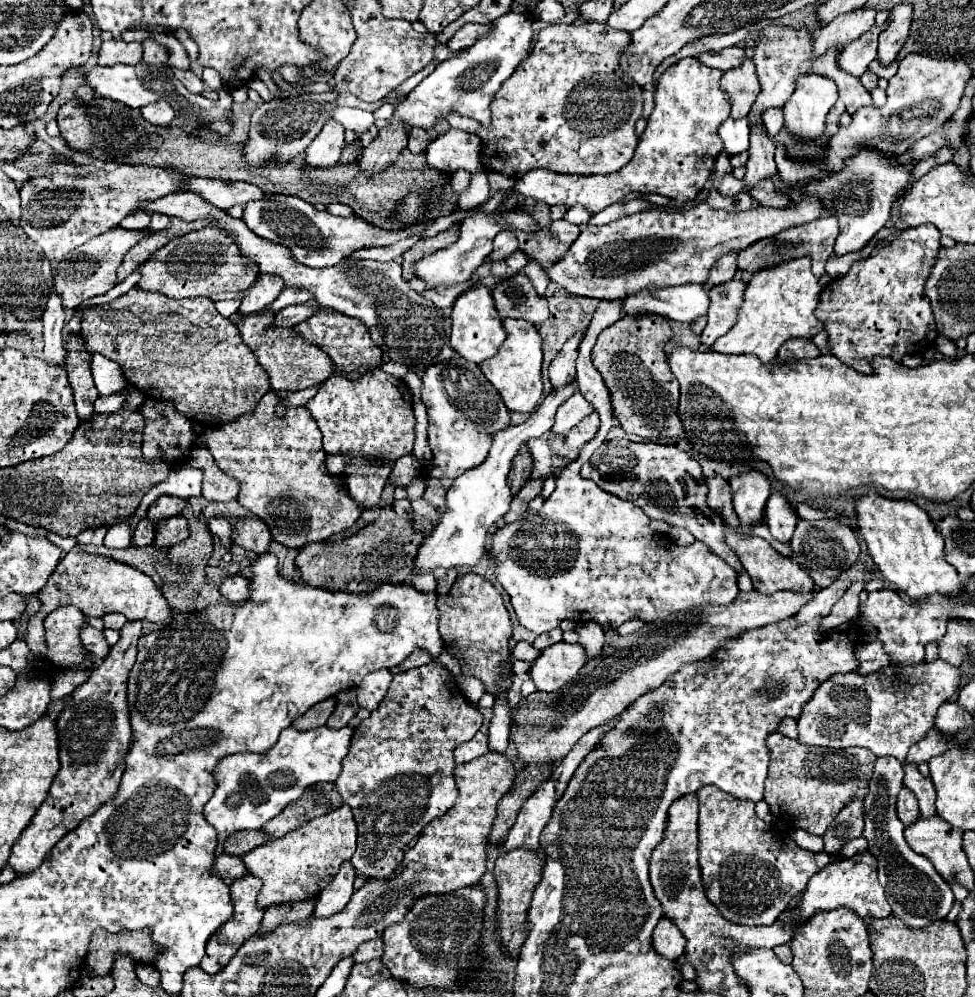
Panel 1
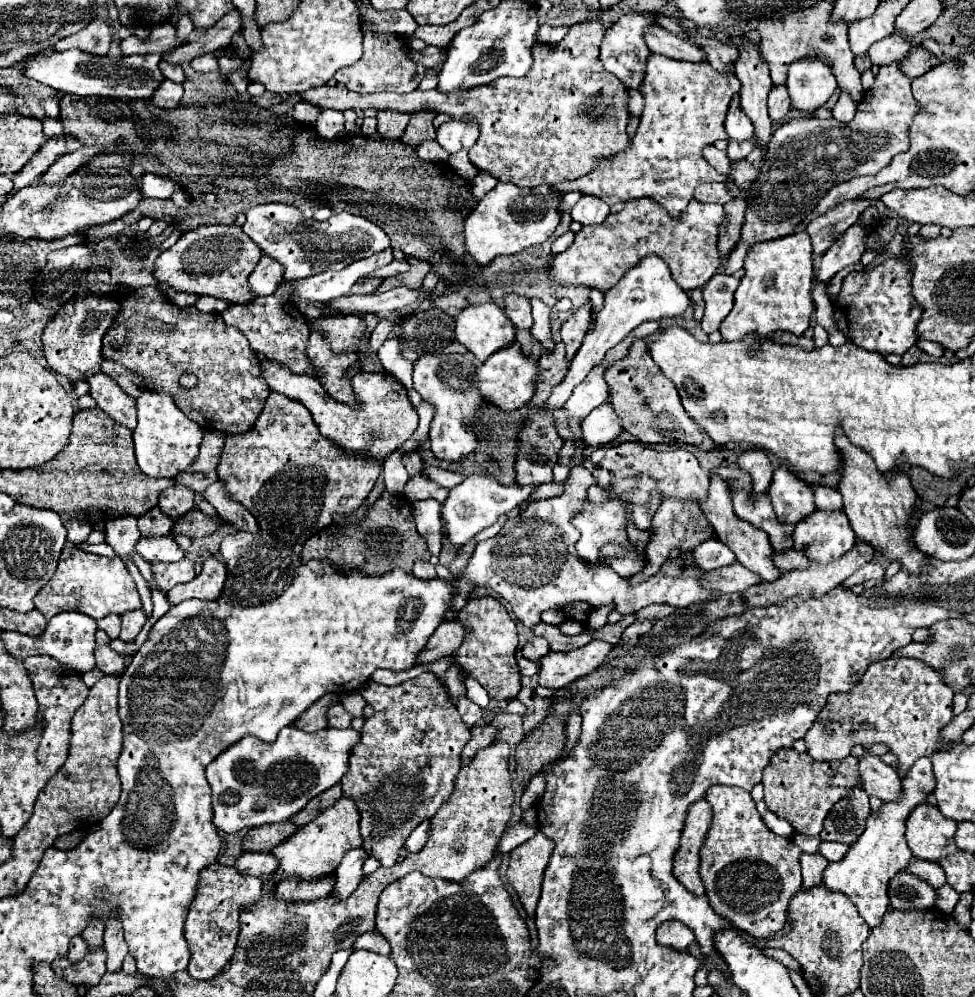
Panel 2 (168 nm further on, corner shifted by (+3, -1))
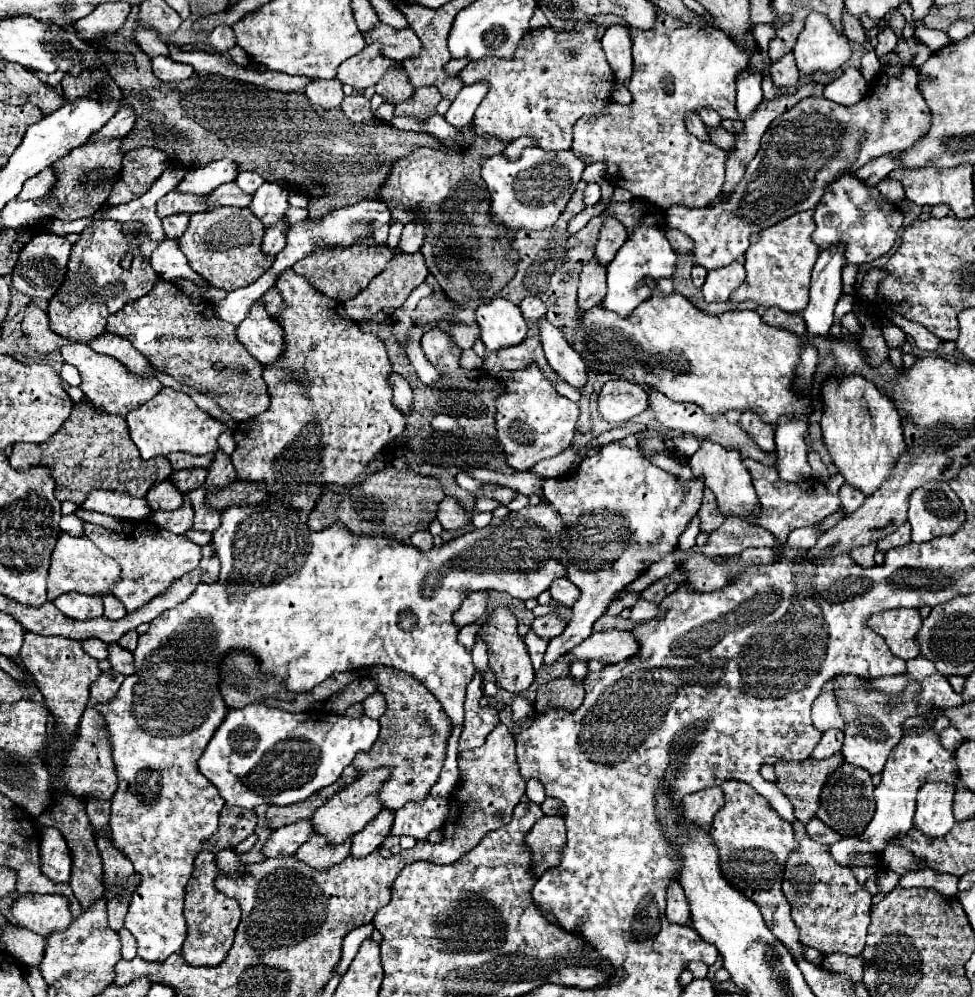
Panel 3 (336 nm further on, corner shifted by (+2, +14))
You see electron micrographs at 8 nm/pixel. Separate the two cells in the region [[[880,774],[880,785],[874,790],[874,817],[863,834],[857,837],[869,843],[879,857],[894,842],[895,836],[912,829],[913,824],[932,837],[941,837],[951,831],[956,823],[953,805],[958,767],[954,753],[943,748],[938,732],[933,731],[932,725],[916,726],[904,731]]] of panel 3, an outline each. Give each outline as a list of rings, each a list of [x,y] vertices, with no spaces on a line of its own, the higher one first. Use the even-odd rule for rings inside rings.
[[[926,724],[903,732],[899,744],[891,751],[880,774],[880,785],[874,790],[874,817],[863,834],[857,837],[858,840],[869,843],[879,857],[894,842],[895,836],[913,828],[916,799],[922,785],[931,781],[955,784],[958,780],[958,767],[954,753],[943,748],[938,732],[933,731],[932,725]]]
[[[931,781],[922,785],[916,799],[915,826],[932,837],[941,837],[951,831],[956,823],[954,793],[954,783]]]

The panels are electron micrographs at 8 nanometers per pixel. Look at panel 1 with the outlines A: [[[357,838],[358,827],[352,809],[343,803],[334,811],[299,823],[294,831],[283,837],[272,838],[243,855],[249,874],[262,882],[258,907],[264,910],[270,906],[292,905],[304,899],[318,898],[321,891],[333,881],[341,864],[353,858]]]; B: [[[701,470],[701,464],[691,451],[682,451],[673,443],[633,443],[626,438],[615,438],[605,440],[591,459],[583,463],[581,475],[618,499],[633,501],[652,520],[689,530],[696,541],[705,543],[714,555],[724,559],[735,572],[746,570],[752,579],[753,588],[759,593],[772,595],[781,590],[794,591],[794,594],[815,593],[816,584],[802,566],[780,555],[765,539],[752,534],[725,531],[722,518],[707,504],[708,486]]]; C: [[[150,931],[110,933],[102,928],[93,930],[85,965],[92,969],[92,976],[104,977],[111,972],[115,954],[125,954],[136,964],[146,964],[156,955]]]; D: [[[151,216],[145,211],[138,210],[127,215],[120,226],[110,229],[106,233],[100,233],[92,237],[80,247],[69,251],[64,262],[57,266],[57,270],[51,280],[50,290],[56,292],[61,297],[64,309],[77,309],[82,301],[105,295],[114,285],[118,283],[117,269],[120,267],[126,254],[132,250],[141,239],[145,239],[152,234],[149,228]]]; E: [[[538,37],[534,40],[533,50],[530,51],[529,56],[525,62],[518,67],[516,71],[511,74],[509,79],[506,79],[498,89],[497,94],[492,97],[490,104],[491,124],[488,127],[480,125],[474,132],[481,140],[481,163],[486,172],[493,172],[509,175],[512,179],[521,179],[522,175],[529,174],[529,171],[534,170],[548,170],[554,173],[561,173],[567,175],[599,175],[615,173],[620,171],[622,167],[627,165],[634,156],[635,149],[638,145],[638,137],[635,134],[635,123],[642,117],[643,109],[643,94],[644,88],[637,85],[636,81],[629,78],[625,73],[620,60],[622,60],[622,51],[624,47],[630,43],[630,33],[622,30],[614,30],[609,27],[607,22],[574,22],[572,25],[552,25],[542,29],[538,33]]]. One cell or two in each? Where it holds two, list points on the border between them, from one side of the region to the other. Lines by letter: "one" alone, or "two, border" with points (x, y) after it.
A: one
B: two, border (726, 531), (725, 542), (736, 555), (744, 569)
C: one
D: two, border (119, 226), (128, 229), (149, 230)
E: one

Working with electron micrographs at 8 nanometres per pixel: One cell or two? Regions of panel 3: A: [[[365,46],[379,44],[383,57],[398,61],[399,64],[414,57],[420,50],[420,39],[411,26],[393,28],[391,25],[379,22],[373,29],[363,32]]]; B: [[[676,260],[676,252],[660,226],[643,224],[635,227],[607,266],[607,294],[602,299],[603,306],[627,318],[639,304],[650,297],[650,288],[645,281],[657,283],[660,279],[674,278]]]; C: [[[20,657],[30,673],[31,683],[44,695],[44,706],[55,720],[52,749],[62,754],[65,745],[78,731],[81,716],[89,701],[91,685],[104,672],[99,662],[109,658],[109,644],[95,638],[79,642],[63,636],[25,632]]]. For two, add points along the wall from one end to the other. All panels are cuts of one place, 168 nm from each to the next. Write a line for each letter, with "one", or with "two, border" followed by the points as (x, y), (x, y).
A: one
B: one
C: two, border (80, 642), (82, 648), (99, 661)

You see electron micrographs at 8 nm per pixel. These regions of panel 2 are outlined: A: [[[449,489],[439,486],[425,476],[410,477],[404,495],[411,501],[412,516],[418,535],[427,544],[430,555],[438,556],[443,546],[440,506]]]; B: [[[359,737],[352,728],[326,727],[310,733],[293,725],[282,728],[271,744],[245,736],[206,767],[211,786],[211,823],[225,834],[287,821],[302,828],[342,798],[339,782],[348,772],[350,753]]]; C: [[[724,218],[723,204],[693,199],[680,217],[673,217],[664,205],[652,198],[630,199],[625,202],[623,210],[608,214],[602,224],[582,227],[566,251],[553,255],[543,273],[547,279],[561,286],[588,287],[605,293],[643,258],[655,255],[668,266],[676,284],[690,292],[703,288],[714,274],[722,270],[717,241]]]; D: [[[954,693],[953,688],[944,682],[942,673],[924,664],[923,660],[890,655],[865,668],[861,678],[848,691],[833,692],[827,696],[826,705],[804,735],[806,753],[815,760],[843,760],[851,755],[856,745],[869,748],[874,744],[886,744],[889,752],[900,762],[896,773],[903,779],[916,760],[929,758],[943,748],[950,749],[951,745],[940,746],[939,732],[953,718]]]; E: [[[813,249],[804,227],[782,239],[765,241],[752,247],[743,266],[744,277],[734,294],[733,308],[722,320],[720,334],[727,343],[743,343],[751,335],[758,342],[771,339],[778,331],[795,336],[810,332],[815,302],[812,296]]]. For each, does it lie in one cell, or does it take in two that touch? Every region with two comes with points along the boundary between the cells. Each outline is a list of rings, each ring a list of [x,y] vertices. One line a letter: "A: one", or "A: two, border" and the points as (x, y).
A: two, border (411, 501), (432, 498), (440, 505)
B: two, border (339, 783), (315, 795), (294, 813), (289, 820)
C: one
D: one
E: one

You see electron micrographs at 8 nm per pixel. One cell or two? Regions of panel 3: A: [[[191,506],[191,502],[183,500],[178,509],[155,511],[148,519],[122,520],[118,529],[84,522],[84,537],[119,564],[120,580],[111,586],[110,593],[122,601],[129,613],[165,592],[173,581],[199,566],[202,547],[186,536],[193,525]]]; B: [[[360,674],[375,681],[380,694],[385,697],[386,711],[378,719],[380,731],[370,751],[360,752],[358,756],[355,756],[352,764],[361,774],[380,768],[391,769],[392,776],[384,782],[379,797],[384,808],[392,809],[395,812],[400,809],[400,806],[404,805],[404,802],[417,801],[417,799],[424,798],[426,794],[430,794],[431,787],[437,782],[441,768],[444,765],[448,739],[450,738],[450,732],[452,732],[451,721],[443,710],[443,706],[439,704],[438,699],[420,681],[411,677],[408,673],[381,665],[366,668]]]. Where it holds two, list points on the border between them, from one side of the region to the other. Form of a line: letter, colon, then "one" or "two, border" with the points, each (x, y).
A: two, border (150, 517), (154, 524), (162, 528), (185, 534)
B: one

